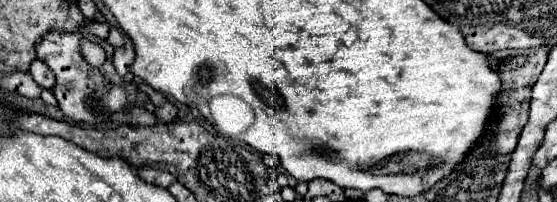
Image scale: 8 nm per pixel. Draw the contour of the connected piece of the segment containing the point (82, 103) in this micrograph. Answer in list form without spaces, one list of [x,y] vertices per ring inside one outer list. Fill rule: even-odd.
[[[80,27],[80,31],[74,31],[74,33],[68,33],[68,31],[50,31],[46,35],[42,35],[42,39],[38,41],[36,45],[36,53],[38,53],[38,59],[42,59],[44,63],[48,63],[48,67],[56,73],[56,85],[52,89],[54,97],[58,99],[60,103],[60,109],[66,117],[74,119],[74,121],[84,121],[84,123],[102,123],[106,119],[110,119],[112,113],[116,111],[122,111],[124,107],[130,107],[130,105],[136,105],[136,101],[140,97],[144,97],[146,101],[146,95],[142,95],[138,91],[138,87],[134,83],[128,83],[124,81],[114,65],[112,65],[112,55],[114,55],[114,47],[92,35],[86,27]],[[80,39],[90,39],[98,45],[104,47],[106,51],[106,63],[102,67],[90,67],[82,53],[80,53]]]

